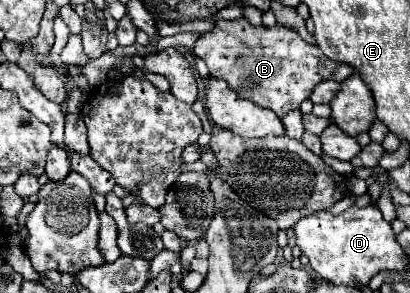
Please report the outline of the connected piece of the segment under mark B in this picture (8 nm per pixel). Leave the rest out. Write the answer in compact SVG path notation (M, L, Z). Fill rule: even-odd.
M246 18L232 22L218 20L210 30L200 32L192 52L208 64L212 76L226 80L240 98L254 100L254 104L270 108L278 114L278 118L300 108L300 102L310 96L312 88L320 80L342 82L354 74L352 66L332 62L326 56L316 56L312 52L312 44L304 42L294 30L282 24L272 28L254 28Z

